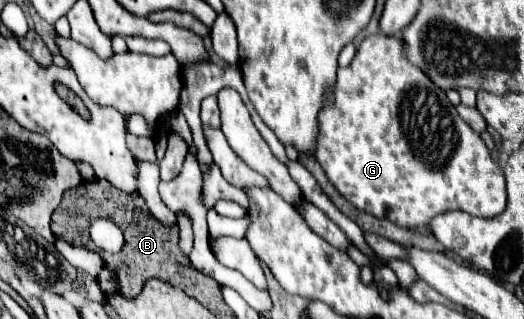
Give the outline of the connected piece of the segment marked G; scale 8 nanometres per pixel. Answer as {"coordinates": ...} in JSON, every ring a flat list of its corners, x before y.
{"coordinates":[[372,34,368,38,364,38,364,42,360,44,354,60,350,66,346,68,338,68,336,74,336,82,334,86,330,86,330,92,324,100,324,106,318,114,318,138,316,138,316,160,320,162,320,166,324,168,326,176,330,178,330,182,334,184,334,188,358,210,362,212,370,212,376,218,386,218,402,228,414,228,420,224,430,222,434,216,448,212,448,210,464,210,468,214,476,214,476,216,498,216,504,208,506,208,506,188,504,188,504,172,502,168,492,160,488,146,484,144,484,140,480,138,478,132,474,132,456,112,456,106,446,98,444,90,438,90,438,86,434,86,434,82,430,82,430,78,426,78,426,74,422,74,422,70,418,70,414,64,410,64,410,60,406,58,406,42,402,42,402,38,390,38,386,34]]}

